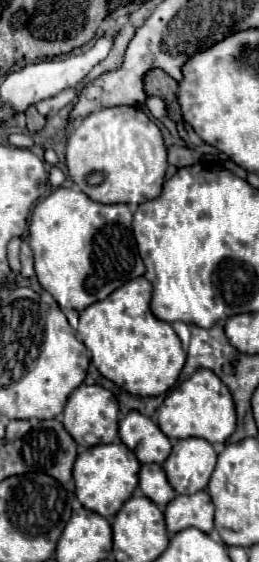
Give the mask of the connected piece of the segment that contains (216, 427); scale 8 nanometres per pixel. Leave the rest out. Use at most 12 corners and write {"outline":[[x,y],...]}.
{"outline":[[199,369],[171,389],[157,425],[171,439],[225,443],[231,393]]}

